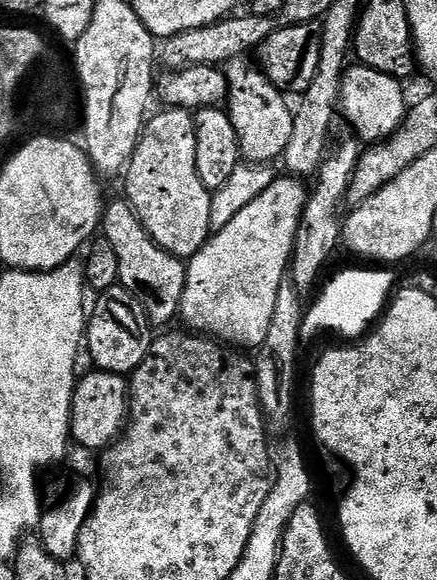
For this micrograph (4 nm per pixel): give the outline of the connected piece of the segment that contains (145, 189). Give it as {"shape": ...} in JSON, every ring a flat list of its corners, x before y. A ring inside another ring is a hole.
{"shape":[[172,107,161,112,165,113,148,118,141,141,128,163,124,196,160,249,173,257,188,259,194,257,211,236,209,224,215,221,213,199,195,167,194,114]]}

